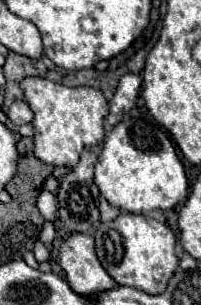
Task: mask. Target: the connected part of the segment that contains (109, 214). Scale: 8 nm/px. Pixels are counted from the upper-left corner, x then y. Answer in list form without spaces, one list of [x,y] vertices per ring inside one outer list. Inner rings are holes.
[[[101,197],[101,201],[99,201],[99,211],[101,211],[101,221],[113,221],[115,217],[119,217],[119,213],[123,213],[123,211],[119,211],[117,207],[109,205],[109,201],[103,199],[103,197]]]

